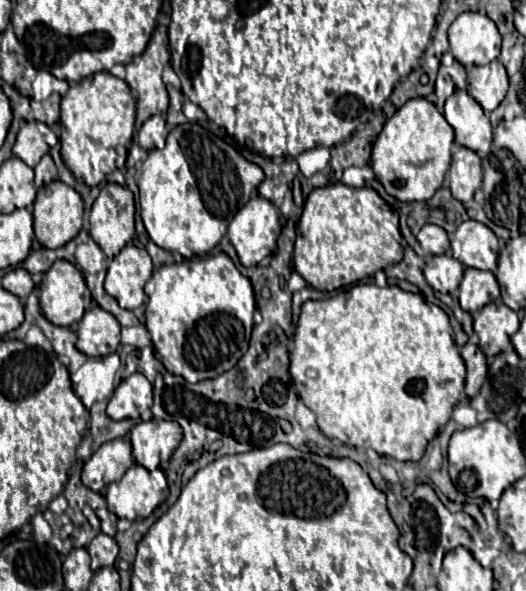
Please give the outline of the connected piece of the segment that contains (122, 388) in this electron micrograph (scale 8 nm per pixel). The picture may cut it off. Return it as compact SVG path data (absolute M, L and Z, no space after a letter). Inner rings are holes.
M136 372L118 384L108 402L106 412L108 416L112 416L112 420L124 418L138 420L140 414L150 406L152 406L152 384L144 374Z

